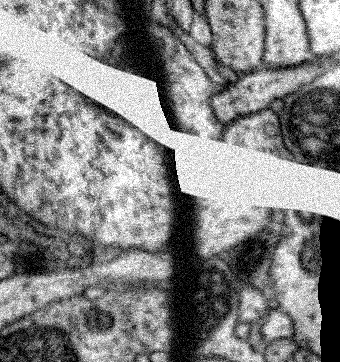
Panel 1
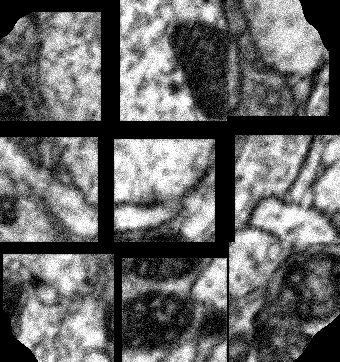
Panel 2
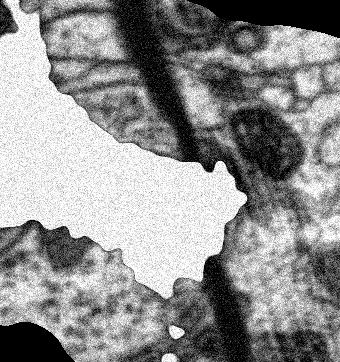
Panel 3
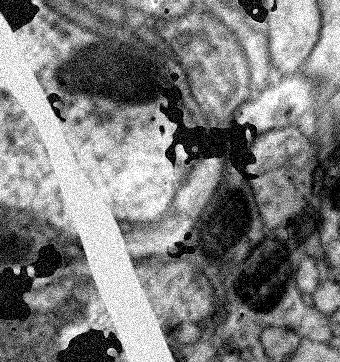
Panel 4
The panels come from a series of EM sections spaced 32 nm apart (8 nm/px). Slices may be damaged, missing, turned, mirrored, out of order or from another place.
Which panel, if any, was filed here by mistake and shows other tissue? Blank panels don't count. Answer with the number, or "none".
none

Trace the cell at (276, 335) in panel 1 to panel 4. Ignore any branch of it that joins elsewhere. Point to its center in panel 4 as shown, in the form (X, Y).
(329, 297)

